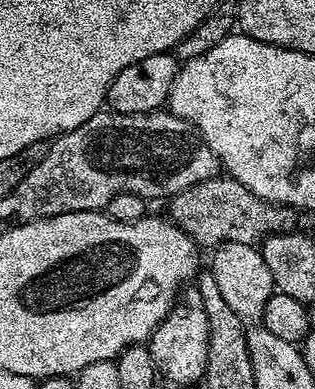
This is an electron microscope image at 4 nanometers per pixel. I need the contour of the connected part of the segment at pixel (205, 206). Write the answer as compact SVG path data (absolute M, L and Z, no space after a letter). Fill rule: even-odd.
M218 174L207 181L201 181L174 195L168 203L168 219L198 246L218 246L227 242L256 245L266 236L278 236L280 232L291 232L298 227L298 209L267 202L259 198L259 194L251 194L247 186L228 174Z

